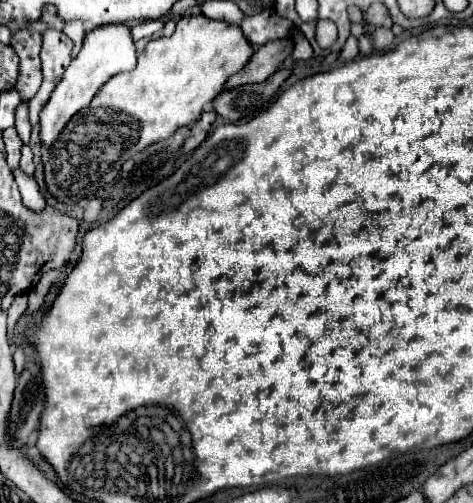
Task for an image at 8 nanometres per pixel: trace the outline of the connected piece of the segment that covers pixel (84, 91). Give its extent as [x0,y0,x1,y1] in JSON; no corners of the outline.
[40,24,136,148]

